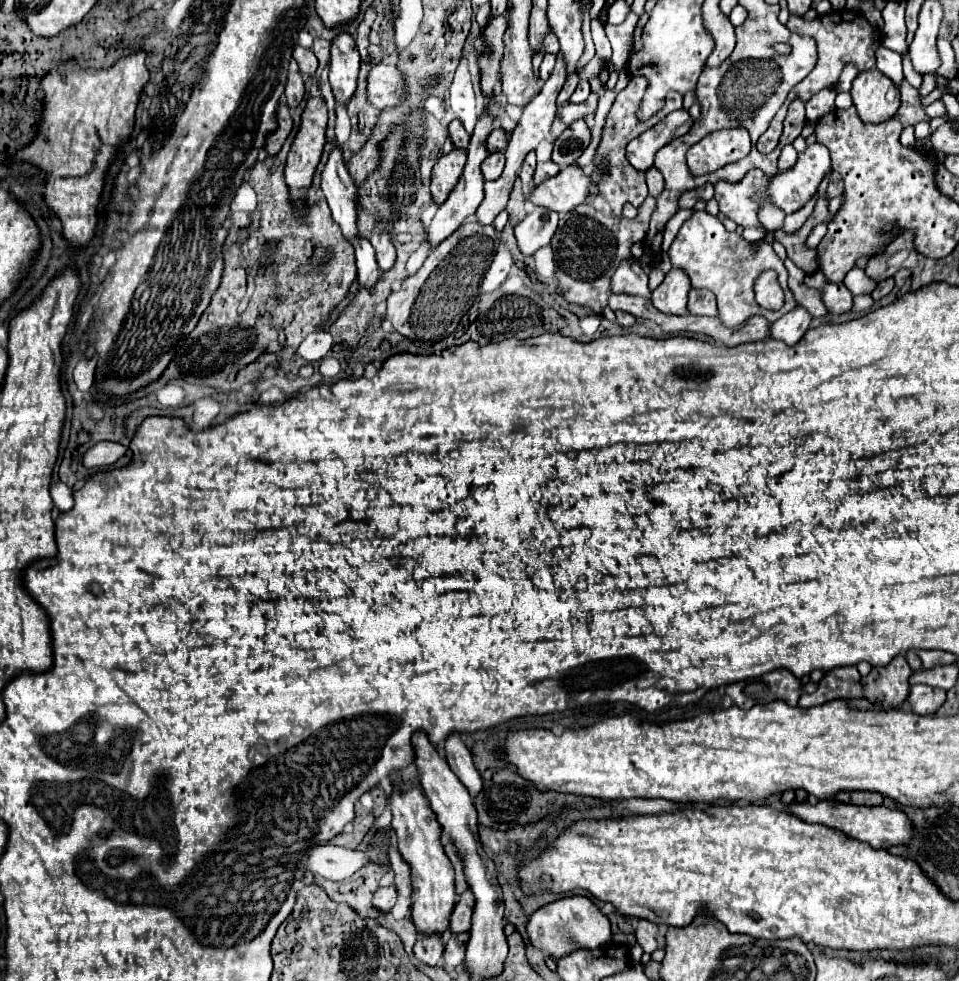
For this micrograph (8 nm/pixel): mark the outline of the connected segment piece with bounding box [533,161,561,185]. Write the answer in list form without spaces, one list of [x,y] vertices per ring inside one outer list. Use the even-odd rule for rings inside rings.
[[[553,161],[537,163],[535,175],[533,175],[533,183],[535,183],[535,185],[537,185],[537,183],[543,183],[545,179],[549,179],[549,177],[557,175],[557,173],[559,173],[559,169],[561,169],[561,167],[557,167],[557,163],[553,163]]]

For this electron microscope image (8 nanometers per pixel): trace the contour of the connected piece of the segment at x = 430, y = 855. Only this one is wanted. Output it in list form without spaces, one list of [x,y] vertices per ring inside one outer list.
[[[413,787],[407,793],[393,793],[389,797],[389,805],[393,811],[391,827],[397,835],[399,853],[411,867],[413,881],[413,897],[411,897],[411,919],[415,927],[423,933],[443,933],[449,925],[449,915],[457,901],[453,887],[453,867],[441,847],[441,825],[423,799],[423,789]]]

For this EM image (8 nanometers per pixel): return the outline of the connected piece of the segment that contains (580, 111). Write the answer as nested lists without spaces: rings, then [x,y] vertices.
[[[591,93],[589,99],[583,101],[583,103],[579,103],[579,105],[567,103],[567,105],[563,105],[563,107],[559,107],[559,109],[557,109],[557,117],[561,119],[561,123],[563,123],[565,127],[569,127],[573,121],[585,119],[587,115],[595,113],[595,109],[597,109],[597,97]]]

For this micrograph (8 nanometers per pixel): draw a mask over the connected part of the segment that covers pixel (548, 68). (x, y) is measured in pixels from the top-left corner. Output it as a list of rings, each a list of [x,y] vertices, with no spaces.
[[[549,53],[543,55],[543,63],[541,63],[541,69],[539,69],[539,77],[541,77],[541,81],[549,79],[551,71],[553,71],[553,67],[555,67],[555,59],[557,59],[557,55],[549,55]]]

